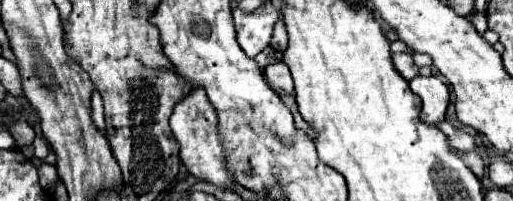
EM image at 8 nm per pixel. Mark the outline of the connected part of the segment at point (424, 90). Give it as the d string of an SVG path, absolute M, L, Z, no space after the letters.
M417 75L409 81L409 87L423 101L421 119L427 125L439 125L441 121L445 121L445 111L447 111L447 105L449 105L449 89L439 77Z

